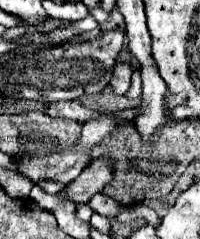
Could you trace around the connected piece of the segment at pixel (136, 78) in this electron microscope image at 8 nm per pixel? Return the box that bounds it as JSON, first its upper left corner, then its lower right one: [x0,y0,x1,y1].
[125,69,142,99]

